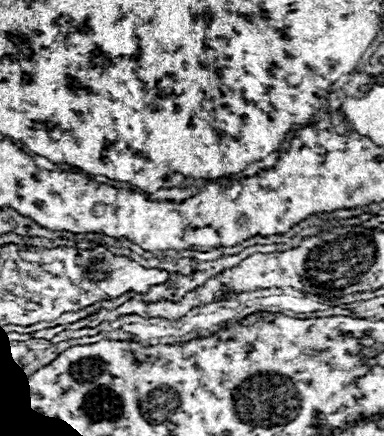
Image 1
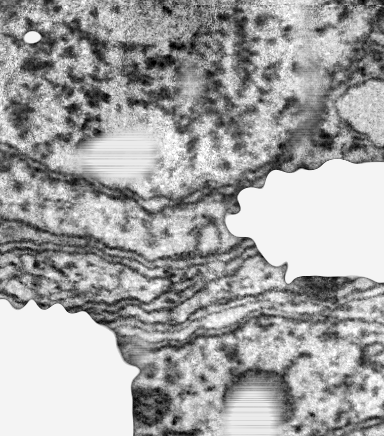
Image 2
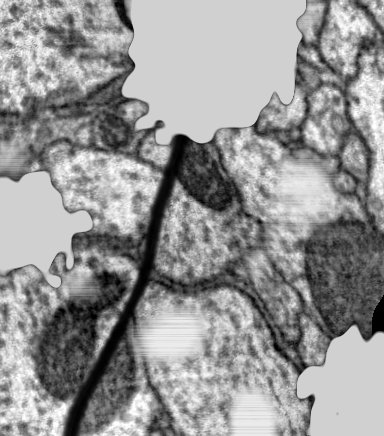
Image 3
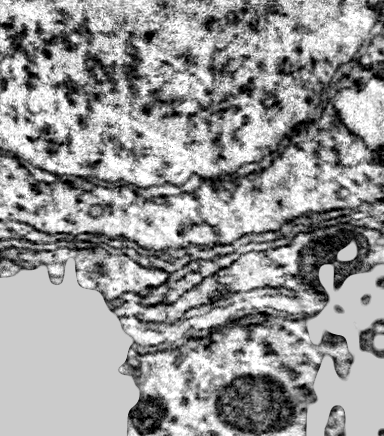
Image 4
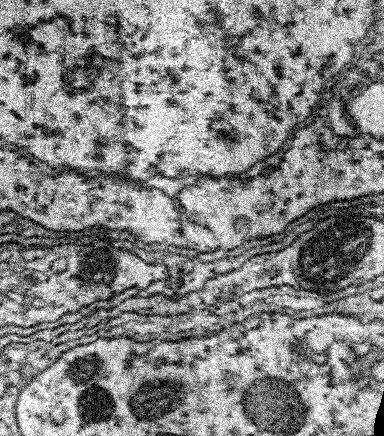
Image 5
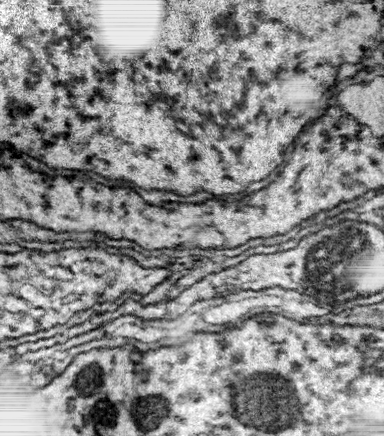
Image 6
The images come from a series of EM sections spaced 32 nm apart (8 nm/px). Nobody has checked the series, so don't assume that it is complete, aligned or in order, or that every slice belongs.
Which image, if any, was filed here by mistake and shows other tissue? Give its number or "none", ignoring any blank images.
3

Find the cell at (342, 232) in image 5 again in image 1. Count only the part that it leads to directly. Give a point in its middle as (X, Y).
(354, 261)

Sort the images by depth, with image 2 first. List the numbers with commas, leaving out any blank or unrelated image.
2, 6, 4, 1, 5

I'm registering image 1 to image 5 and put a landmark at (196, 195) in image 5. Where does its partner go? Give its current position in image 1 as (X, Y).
(199, 198)

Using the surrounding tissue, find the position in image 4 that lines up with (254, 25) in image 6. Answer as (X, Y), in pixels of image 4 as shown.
(267, 19)

